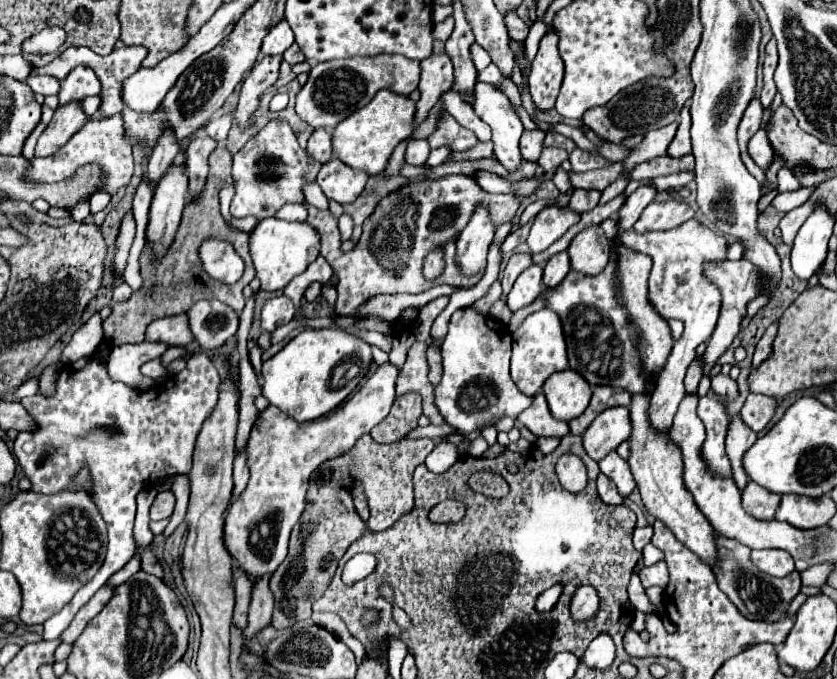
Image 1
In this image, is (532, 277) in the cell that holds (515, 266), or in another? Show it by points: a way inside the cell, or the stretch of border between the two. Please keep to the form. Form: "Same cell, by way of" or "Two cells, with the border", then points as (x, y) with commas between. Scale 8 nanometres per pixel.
Two cells, with the border (506, 297), (516, 282), (518, 275), (524, 269), (530, 267), (533, 262)

